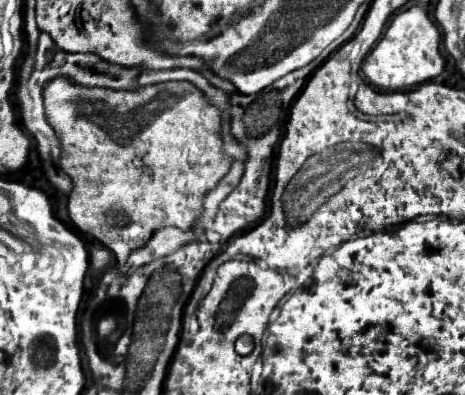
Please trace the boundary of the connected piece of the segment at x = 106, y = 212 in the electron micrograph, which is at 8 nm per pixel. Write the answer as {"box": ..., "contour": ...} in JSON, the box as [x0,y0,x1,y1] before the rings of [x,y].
{"box":[44,78,232,266],"contour":[[[52,78],[44,84],[44,110],[46,110],[48,124],[56,130],[56,136],[60,138],[62,154],[58,160],[58,168],[64,174],[68,174],[74,182],[74,188],[67,201],[69,217],[71,216],[71,220],[81,232],[91,235],[102,242],[110,252],[114,252],[118,266],[124,266],[128,256],[134,250],[140,250],[142,246],[146,246],[152,234],[156,234],[158,230],[166,226],[174,226],[184,232],[192,230],[204,212],[202,198],[206,196],[206,192],[214,190],[220,184],[220,180],[228,174],[232,166],[232,158],[224,152],[224,142],[220,136],[222,114],[212,102],[208,102],[204,92],[198,90],[192,82],[162,82],[156,86],[144,86],[140,90],[108,90],[108,88],[98,88],[98,86],[88,90],[88,86],[72,86],[70,78]]]}

